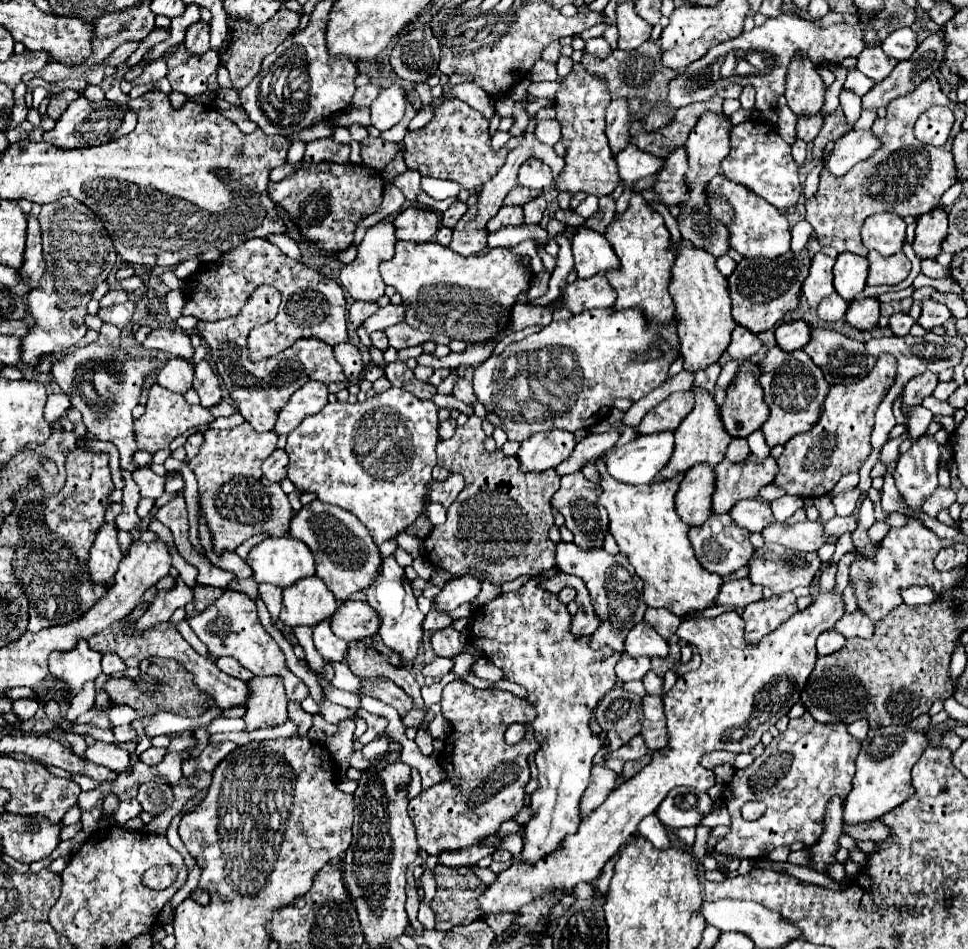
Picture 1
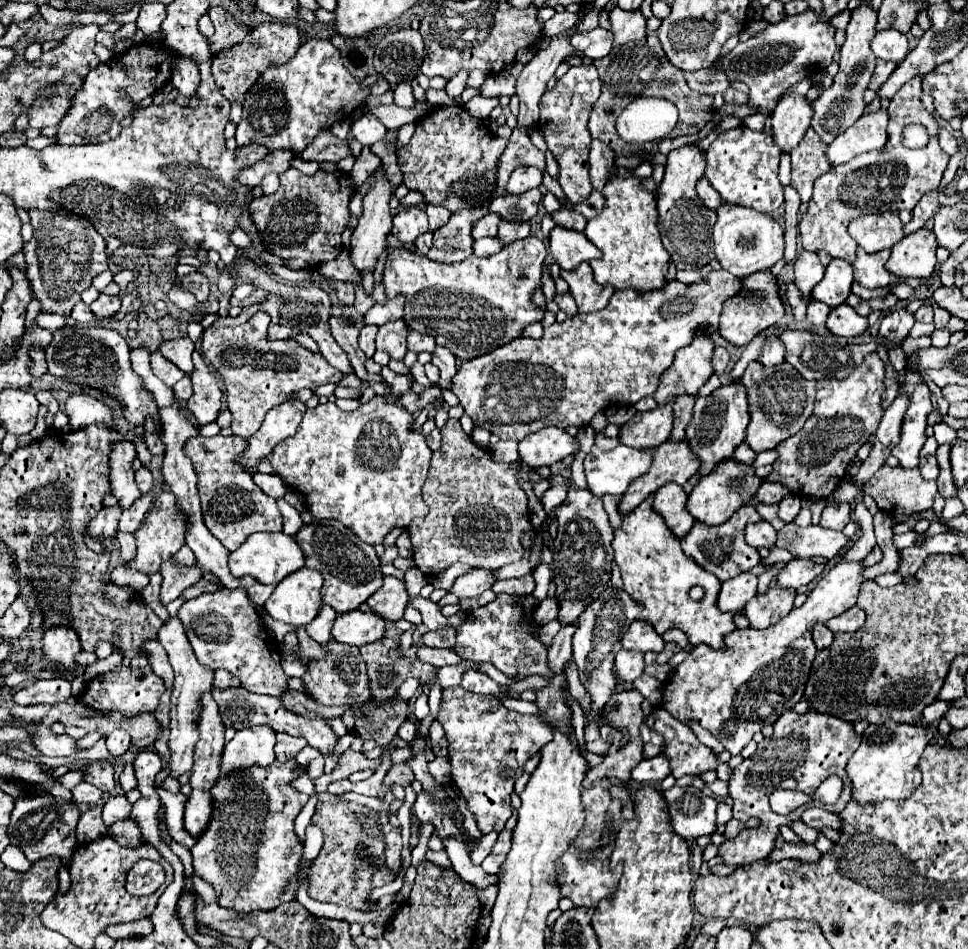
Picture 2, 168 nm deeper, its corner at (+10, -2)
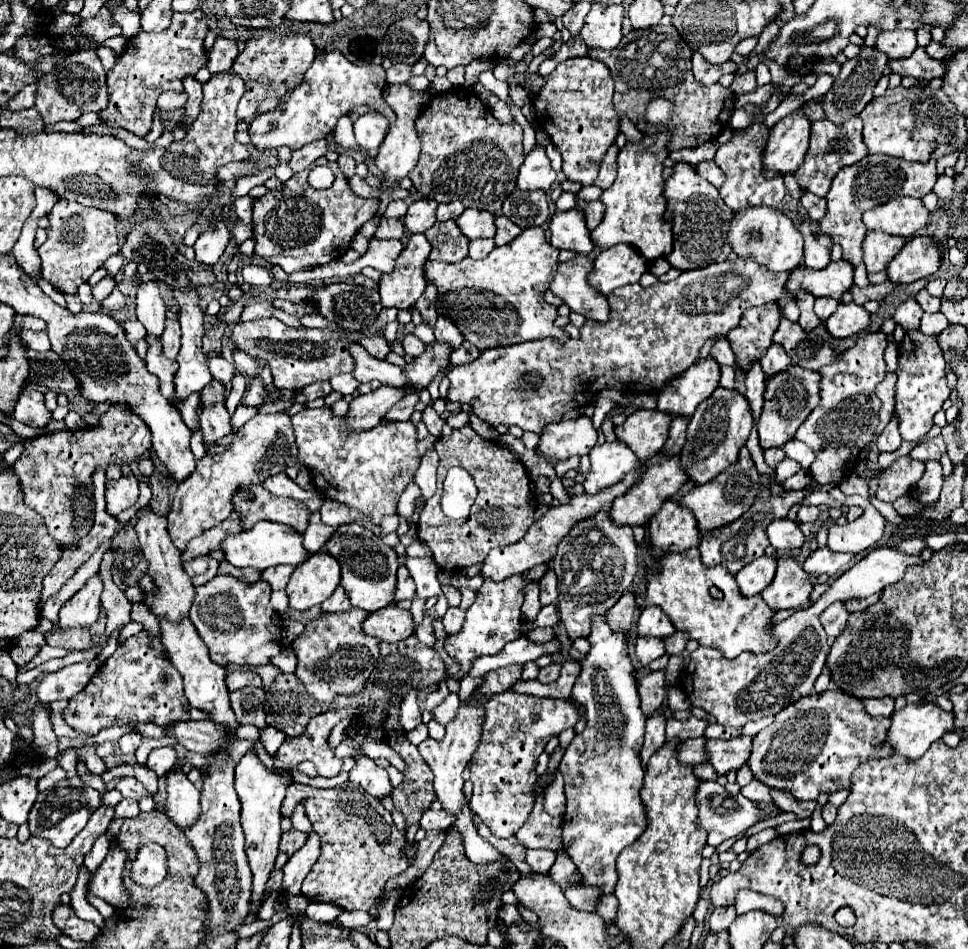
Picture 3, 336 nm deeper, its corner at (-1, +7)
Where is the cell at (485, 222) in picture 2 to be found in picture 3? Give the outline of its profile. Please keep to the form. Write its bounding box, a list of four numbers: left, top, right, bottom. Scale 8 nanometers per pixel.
[455,210,495,240]

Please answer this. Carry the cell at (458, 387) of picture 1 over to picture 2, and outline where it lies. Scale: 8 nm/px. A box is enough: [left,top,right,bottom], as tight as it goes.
[432,347,456,389]

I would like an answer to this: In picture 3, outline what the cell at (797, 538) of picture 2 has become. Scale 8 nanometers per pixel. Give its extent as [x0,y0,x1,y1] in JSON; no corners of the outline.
[829,487,885,554]

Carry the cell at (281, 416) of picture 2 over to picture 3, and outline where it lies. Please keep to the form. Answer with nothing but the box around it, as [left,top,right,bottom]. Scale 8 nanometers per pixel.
[167,412,299,552]

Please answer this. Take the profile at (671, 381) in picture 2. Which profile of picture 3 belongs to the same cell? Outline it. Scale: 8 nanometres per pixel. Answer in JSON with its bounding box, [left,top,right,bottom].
[657,358,719,416]

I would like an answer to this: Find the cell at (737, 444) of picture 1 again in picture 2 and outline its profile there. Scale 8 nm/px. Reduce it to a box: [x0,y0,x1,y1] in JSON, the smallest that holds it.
[734,443,756,465]

